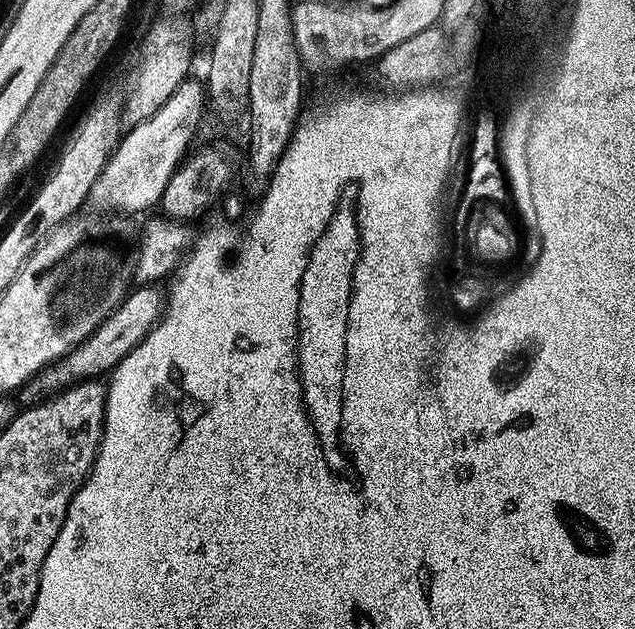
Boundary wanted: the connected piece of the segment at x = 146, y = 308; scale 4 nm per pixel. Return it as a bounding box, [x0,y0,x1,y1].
[34,285,166,393]

